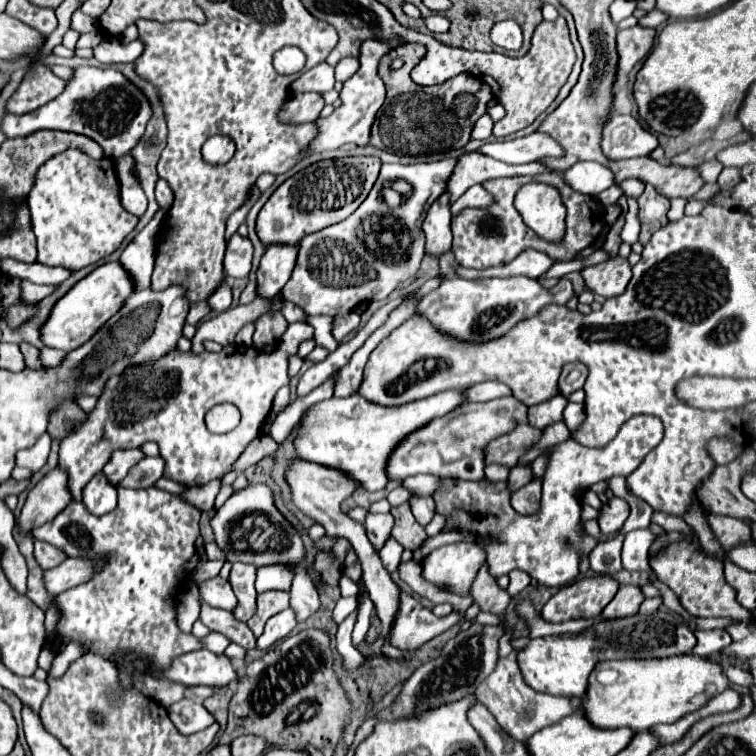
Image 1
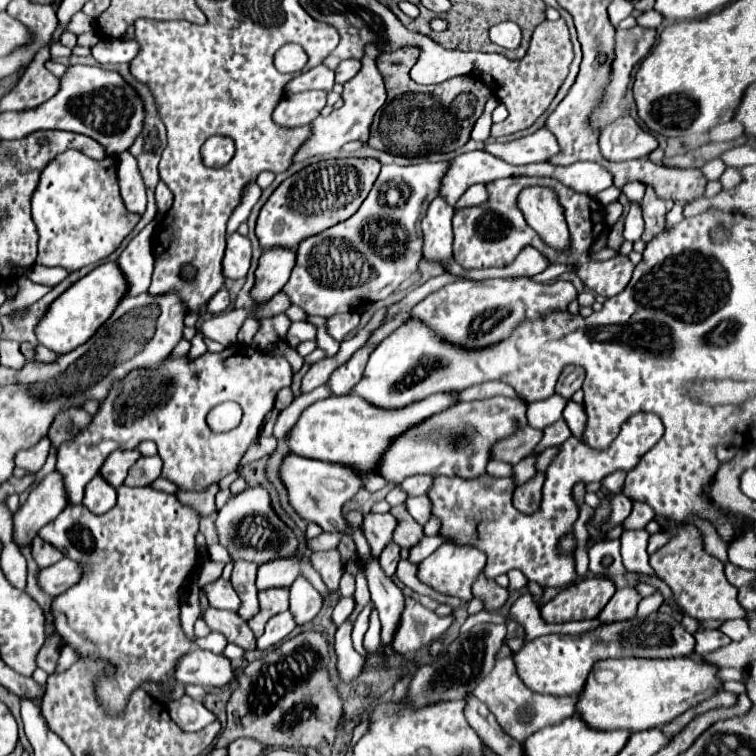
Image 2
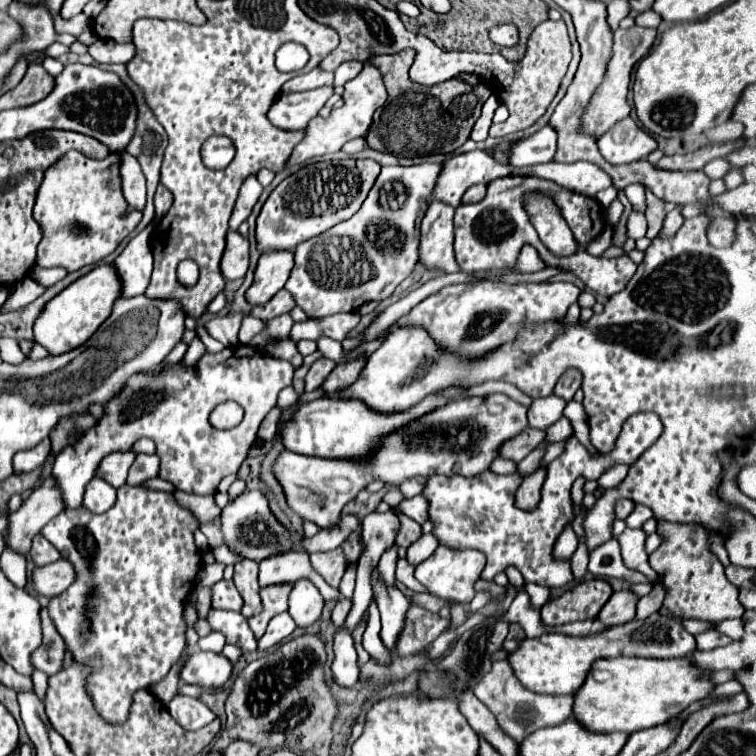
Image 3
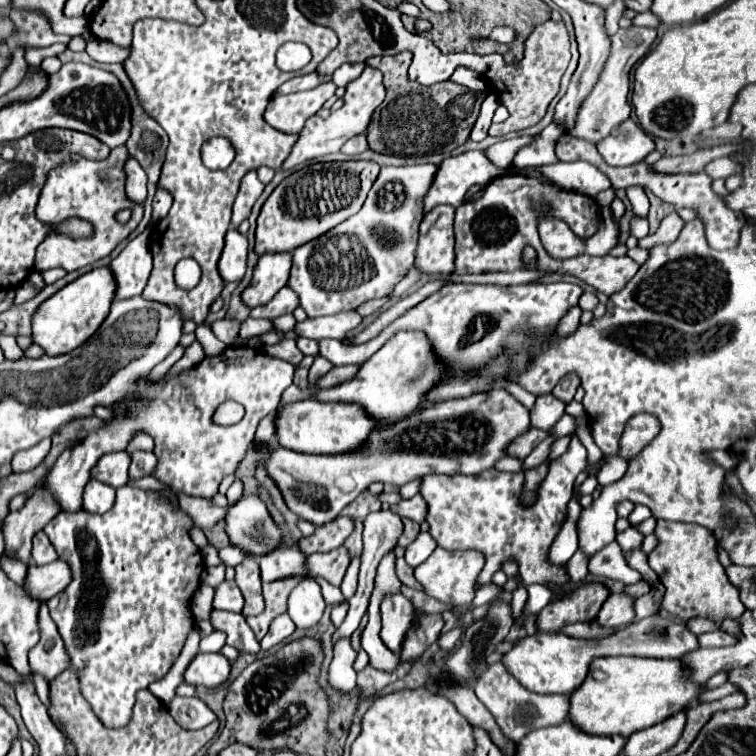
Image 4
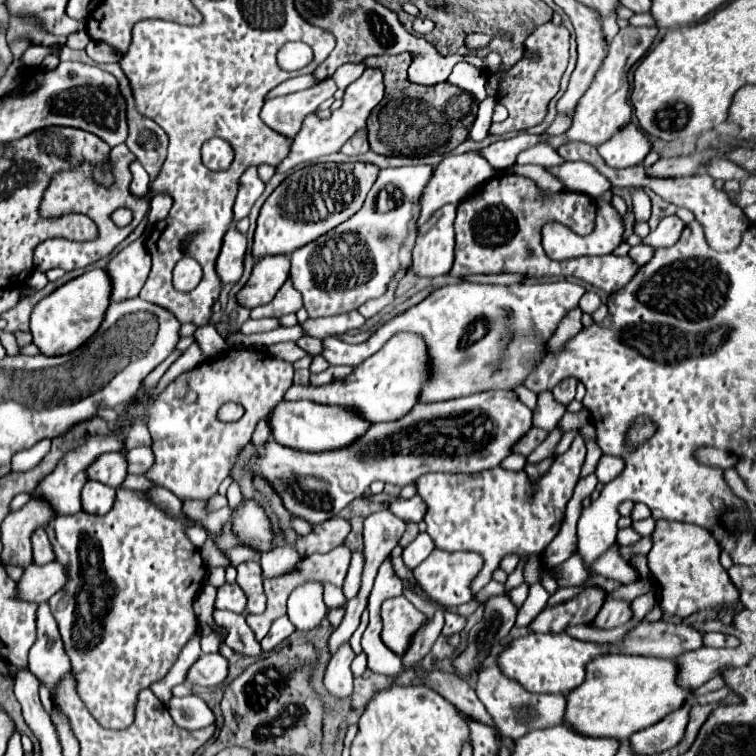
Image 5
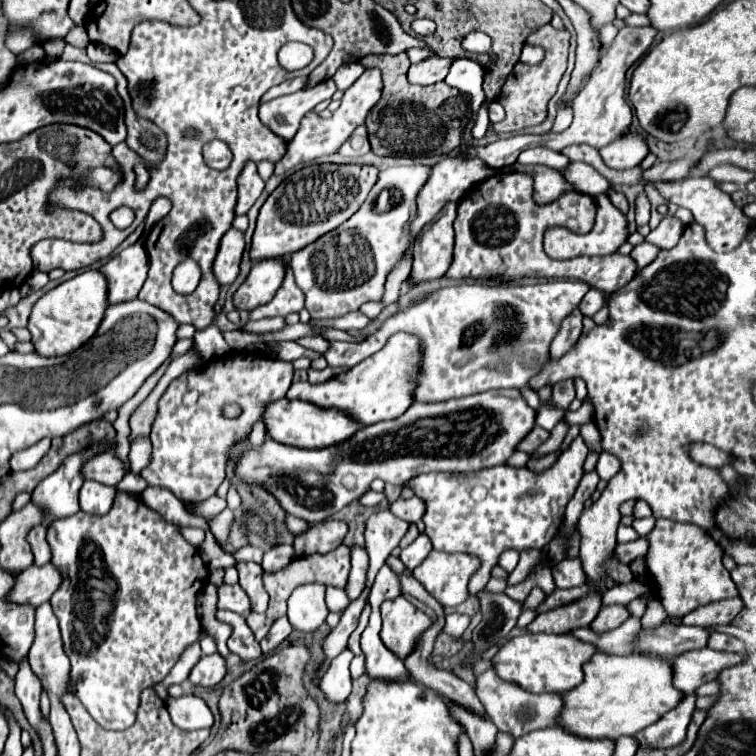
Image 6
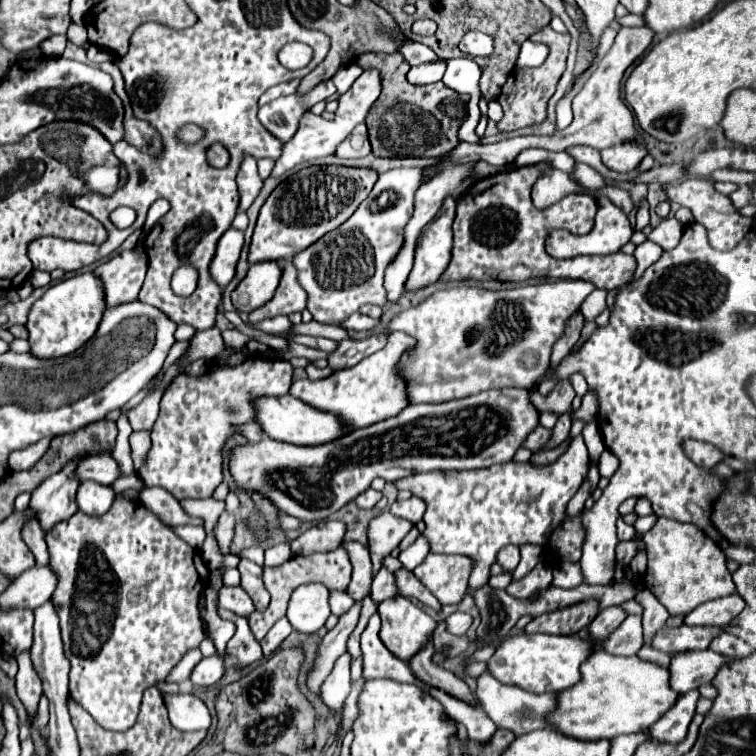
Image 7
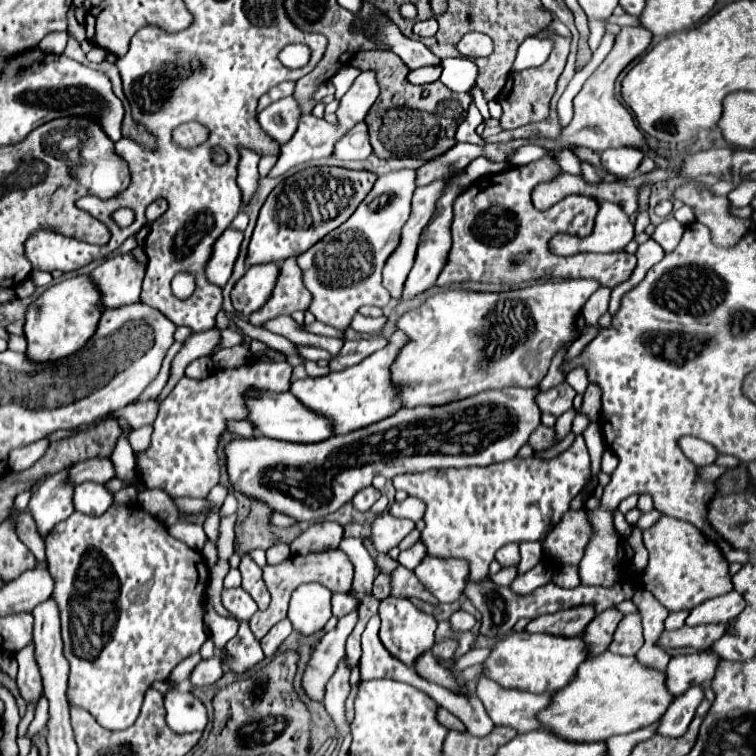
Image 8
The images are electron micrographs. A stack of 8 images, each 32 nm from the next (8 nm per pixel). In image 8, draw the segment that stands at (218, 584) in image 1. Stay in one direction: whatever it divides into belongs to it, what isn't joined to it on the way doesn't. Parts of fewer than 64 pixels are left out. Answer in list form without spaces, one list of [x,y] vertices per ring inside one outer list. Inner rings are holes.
[[[232,588],[222,592],[222,604],[230,612],[232,618],[250,622],[250,618],[258,612],[256,602],[242,590],[242,588]]]

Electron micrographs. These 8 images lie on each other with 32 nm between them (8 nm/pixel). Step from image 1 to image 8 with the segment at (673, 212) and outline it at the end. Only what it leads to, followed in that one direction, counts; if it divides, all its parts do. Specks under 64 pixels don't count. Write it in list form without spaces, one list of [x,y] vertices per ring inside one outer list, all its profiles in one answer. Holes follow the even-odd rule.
[[[669,217],[656,226],[651,238],[664,248],[664,252],[672,252],[678,246],[678,242],[680,242],[685,231],[682,228],[685,228],[685,226],[674,217]]]

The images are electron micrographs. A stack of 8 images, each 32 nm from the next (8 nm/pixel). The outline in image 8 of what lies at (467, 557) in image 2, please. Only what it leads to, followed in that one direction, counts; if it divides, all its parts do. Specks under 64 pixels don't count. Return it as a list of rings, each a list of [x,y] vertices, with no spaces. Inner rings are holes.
[[[426,556],[414,568],[414,574],[434,598],[438,598],[440,602],[454,602],[464,590],[468,570],[470,568],[466,560]]]

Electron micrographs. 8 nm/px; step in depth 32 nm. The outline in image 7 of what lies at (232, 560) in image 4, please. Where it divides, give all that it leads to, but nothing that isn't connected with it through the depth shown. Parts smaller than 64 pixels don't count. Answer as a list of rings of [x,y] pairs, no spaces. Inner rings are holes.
[[[250,547],[244,549],[238,554],[240,559],[247,558],[254,561],[259,566],[263,567],[264,564],[264,550],[261,547]]]

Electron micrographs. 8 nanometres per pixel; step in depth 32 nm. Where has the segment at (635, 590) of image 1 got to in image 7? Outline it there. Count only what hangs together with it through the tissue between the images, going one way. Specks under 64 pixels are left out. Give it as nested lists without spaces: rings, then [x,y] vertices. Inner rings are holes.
[[[618,606],[604,608],[588,626],[594,654],[580,666],[578,684],[562,690],[556,708],[546,716],[548,724],[560,734],[576,740],[608,740],[620,734],[632,734],[650,728],[676,702],[678,694],[668,686],[668,670],[638,656],[616,656],[602,650],[602,642],[624,620],[626,612]]]

